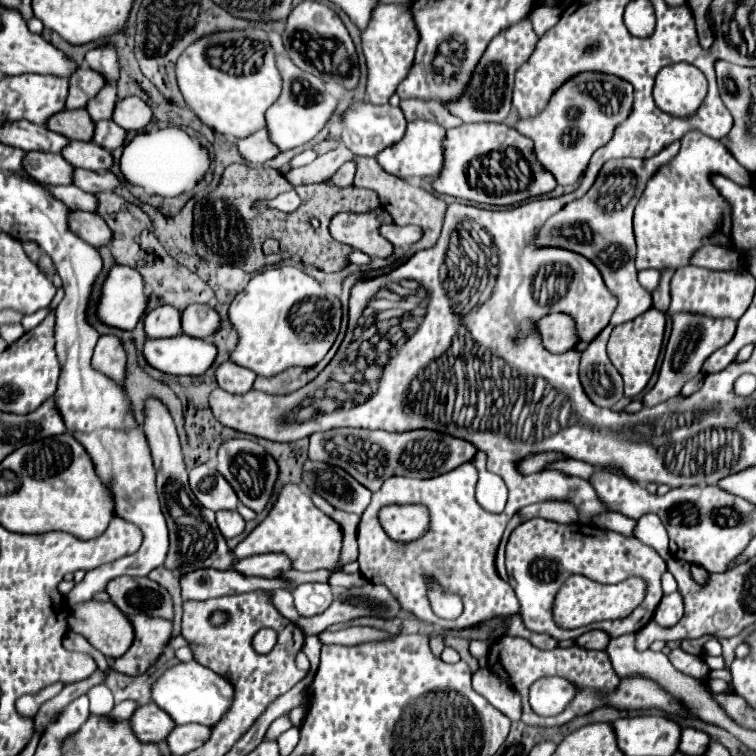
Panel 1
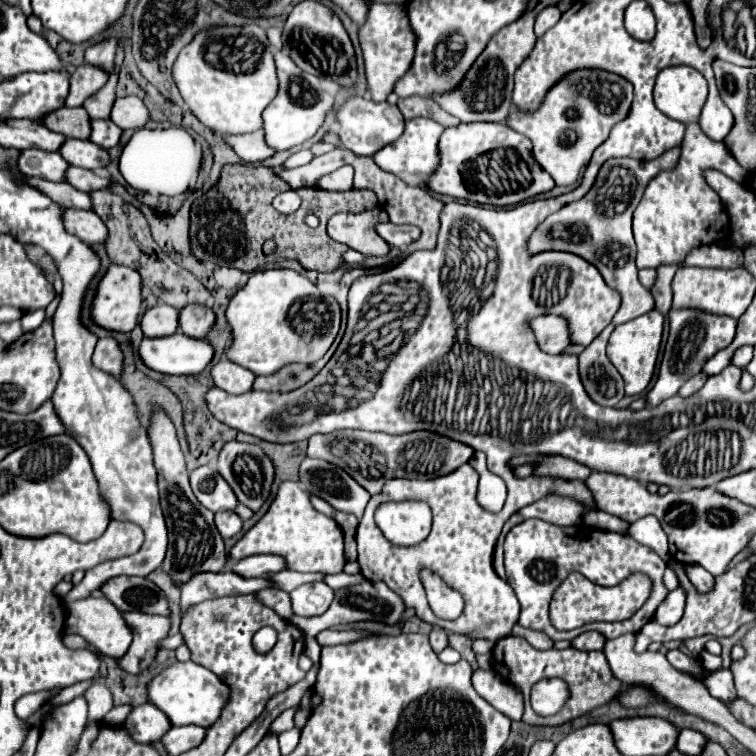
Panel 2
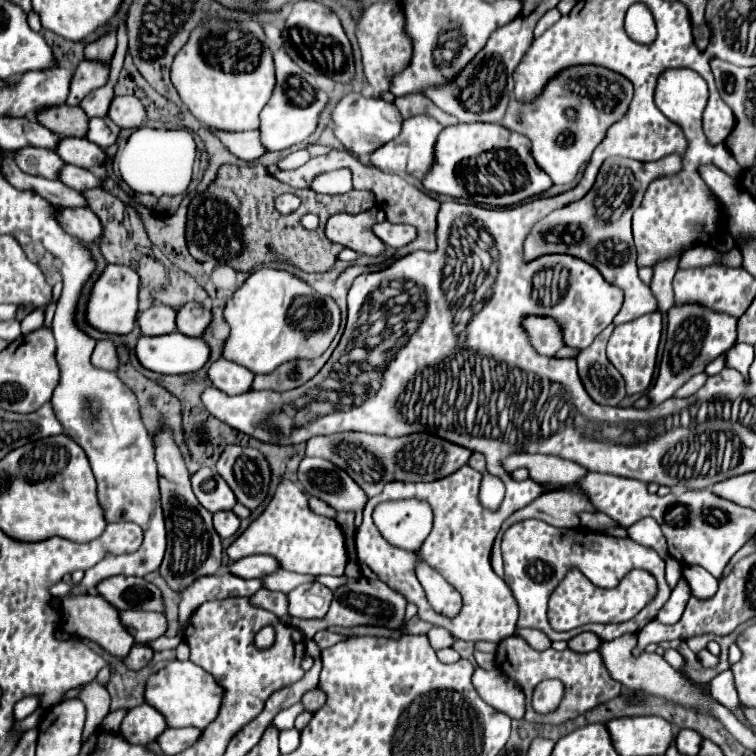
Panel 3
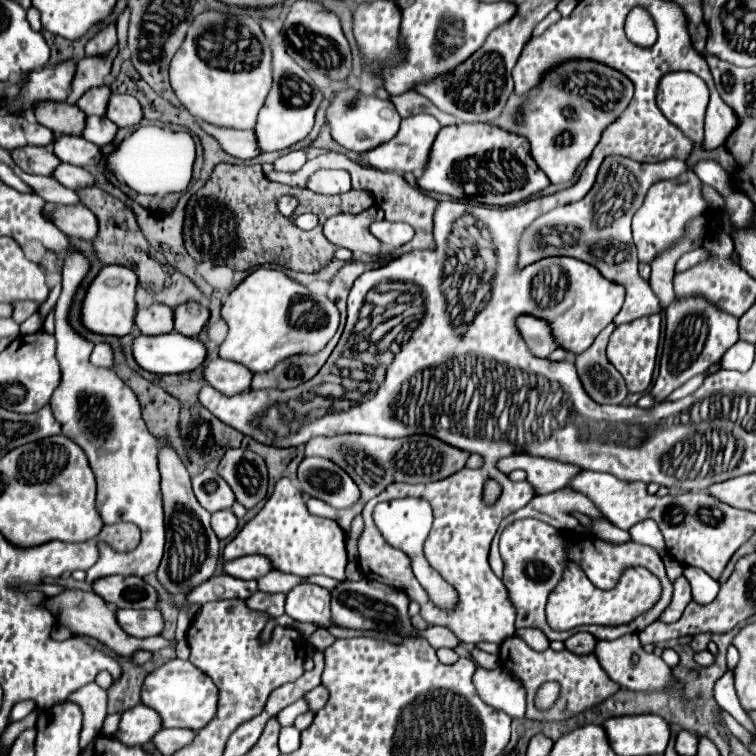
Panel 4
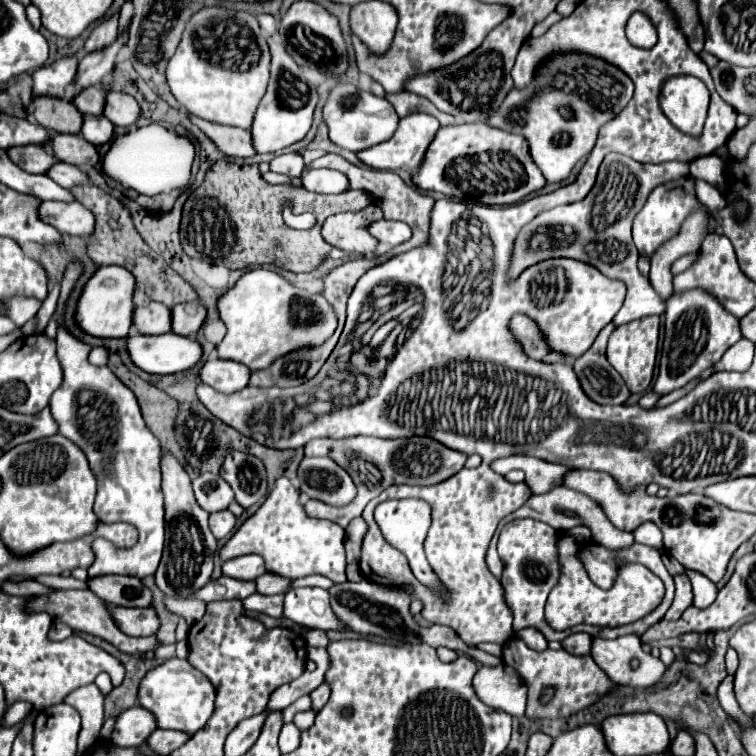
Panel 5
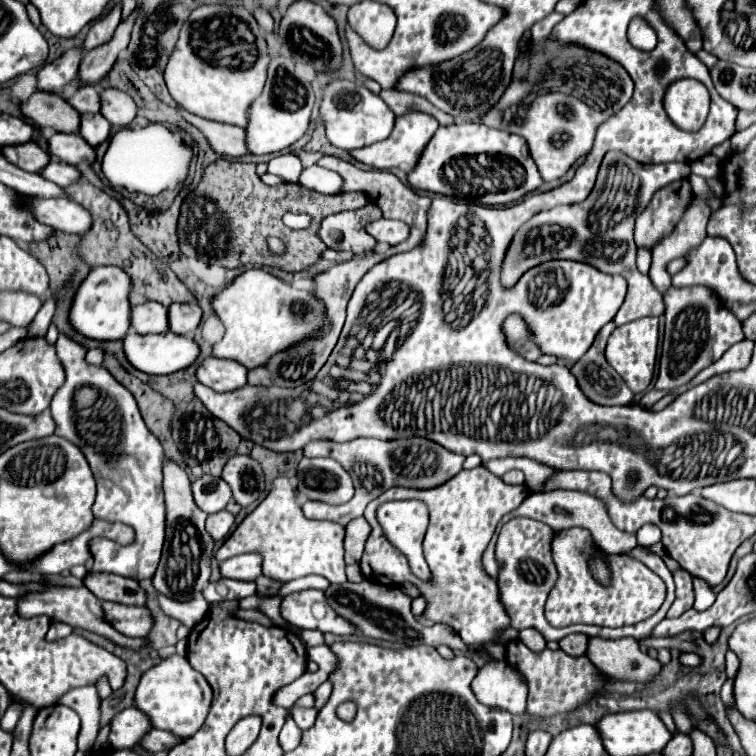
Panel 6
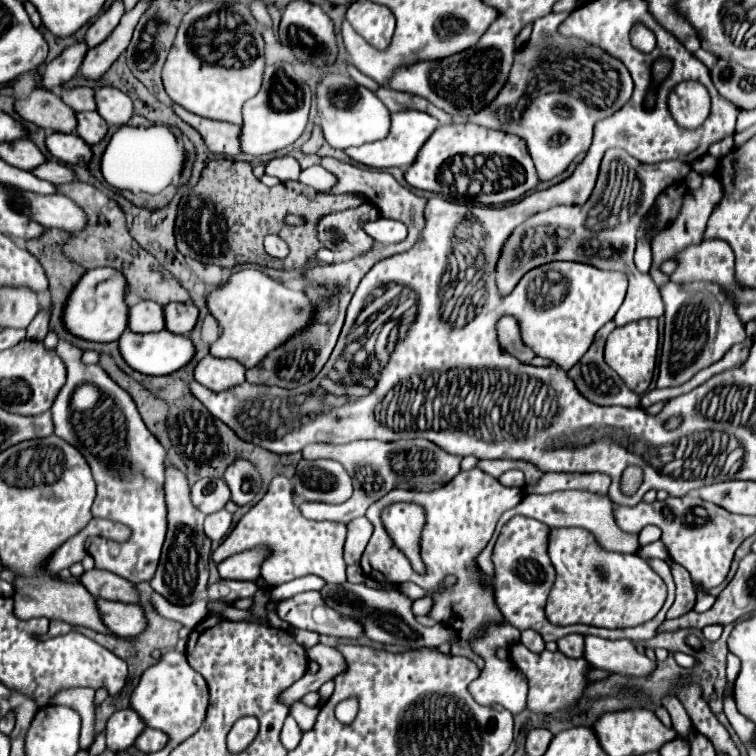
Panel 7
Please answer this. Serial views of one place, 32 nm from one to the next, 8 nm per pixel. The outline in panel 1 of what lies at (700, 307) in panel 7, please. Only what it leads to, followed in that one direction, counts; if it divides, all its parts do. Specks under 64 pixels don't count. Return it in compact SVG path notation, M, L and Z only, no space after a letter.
M676 314L672 316L674 324L672 324L672 334L666 346L666 354L662 360L662 368L658 374L658 382L654 384L654 388L650 392L644 394L642 404L644 406L656 406L660 402L666 402L668 398L674 398L676 394L680 394L682 386L696 378L702 372L702 362L718 348L722 348L724 344L728 344L734 336L736 330L736 322L730 318L724 320L714 320L714 318L706 318L706 316L690 316L690 314Z

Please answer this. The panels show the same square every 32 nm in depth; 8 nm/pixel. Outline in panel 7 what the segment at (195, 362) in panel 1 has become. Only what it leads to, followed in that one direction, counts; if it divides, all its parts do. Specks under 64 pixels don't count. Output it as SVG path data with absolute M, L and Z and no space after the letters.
M126 330L118 342L120 342L120 352L122 352L124 360L134 370L138 370L142 374L150 374L150 376L172 374L172 372L184 368L184 364L188 364L196 354L196 348L188 336L172 334L168 330L154 332L154 334L134 334L134 332Z

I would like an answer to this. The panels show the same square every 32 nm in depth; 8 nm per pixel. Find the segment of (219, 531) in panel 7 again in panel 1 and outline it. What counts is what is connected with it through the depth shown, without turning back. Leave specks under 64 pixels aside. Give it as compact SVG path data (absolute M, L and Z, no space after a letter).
M220 510L220 512L216 512L216 522L218 522L218 528L224 534L224 538L234 538L234 536L242 534L244 528L246 528L246 522L238 514L238 510Z

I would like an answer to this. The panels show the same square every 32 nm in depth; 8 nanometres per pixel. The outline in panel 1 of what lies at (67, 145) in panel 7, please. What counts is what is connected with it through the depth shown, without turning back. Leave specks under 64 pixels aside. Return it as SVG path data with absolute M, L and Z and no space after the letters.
M70 142L68 148L62 150L62 156L74 168L86 170L110 170L114 166L114 158L106 148L100 148L94 142Z

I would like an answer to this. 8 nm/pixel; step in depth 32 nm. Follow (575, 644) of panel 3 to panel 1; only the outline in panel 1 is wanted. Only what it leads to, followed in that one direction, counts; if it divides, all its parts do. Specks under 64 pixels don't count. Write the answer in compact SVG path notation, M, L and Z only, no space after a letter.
M590 630L590 632L582 634L582 636L578 636L576 644L582 646L582 648L590 648L590 650L604 650L608 646L608 640L610 640L608 632L604 632L604 630Z

